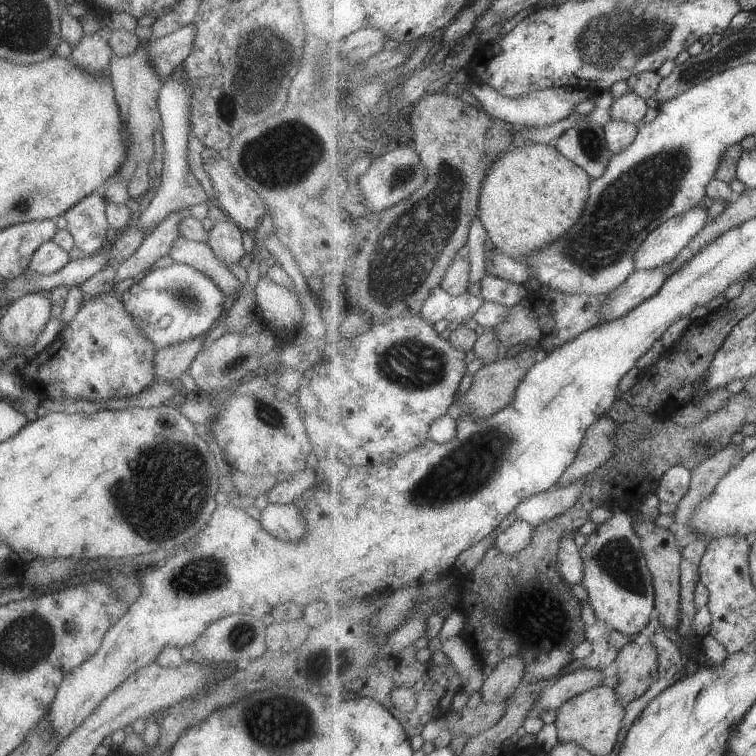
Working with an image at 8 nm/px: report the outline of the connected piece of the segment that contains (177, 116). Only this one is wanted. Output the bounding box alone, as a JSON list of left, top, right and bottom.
[137,73,209,238]

